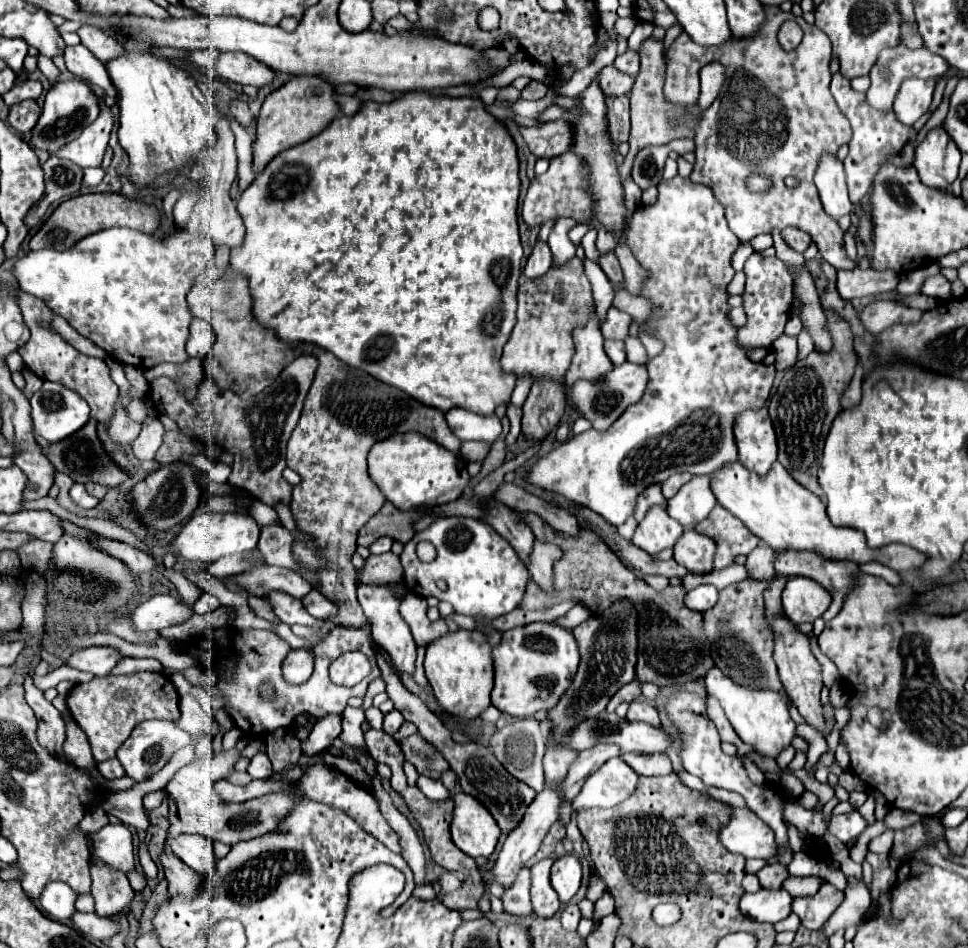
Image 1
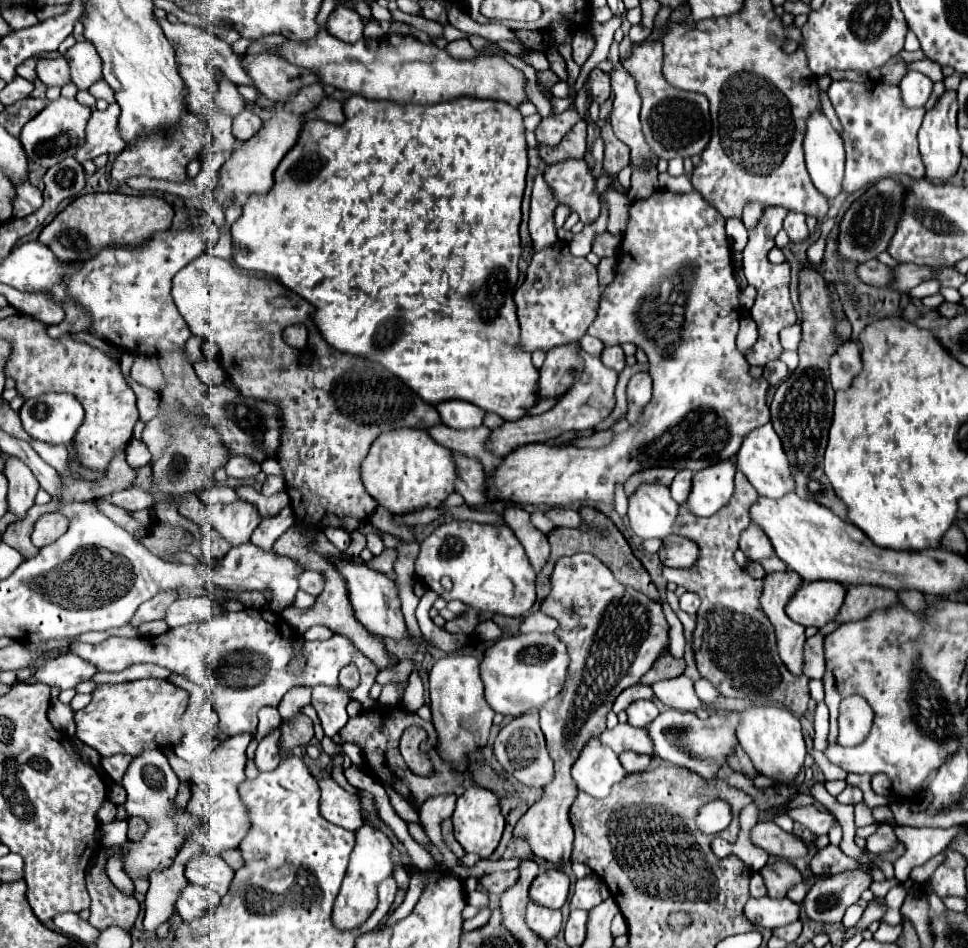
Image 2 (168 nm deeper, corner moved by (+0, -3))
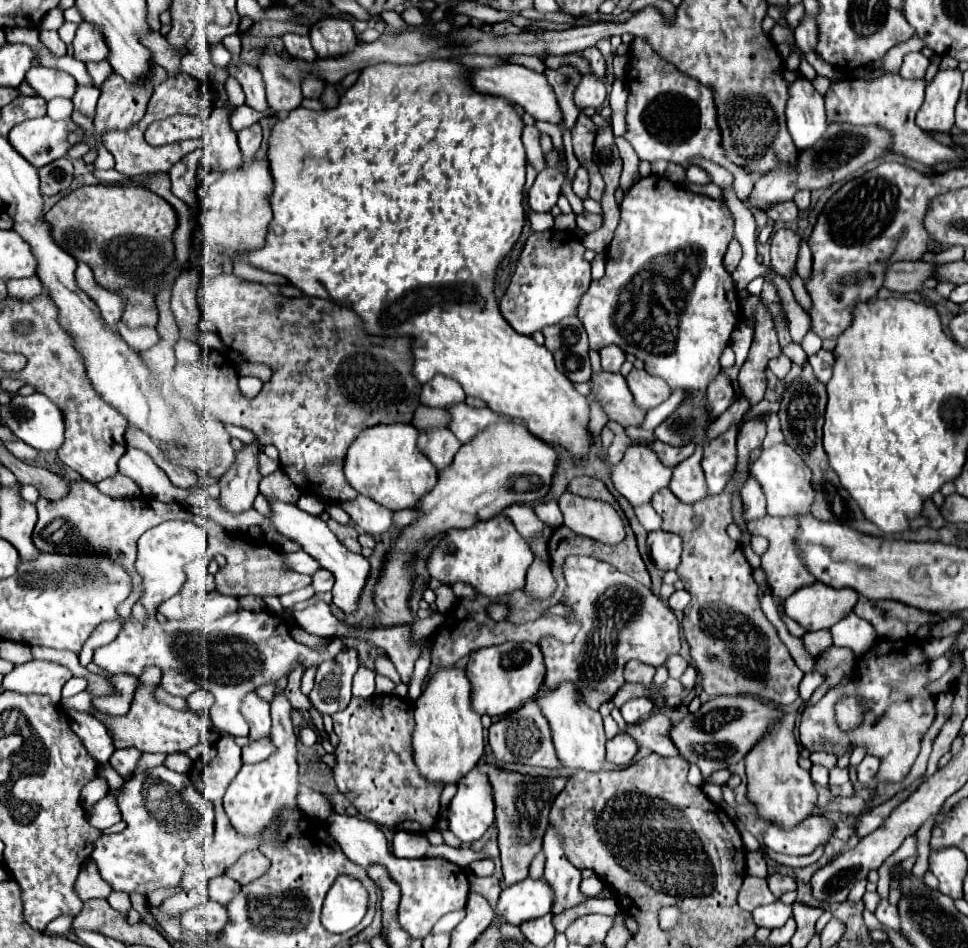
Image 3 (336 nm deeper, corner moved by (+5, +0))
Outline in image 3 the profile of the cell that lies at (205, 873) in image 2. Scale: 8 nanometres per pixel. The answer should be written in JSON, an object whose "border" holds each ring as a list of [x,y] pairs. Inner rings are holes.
{"border":[[[220,874],[216,878],[212,878],[208,882],[208,896],[216,902],[220,902],[222,906],[228,904],[232,900],[232,896],[240,890],[240,884],[234,882],[232,878],[228,878],[226,874]]]}

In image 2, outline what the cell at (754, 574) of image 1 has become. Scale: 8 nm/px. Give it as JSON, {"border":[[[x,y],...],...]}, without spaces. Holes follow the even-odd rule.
{"border":[[[751,523],[743,533],[741,533],[741,539],[739,539],[739,549],[749,555],[751,561],[757,561],[757,559],[763,559],[763,557],[769,557],[773,555],[773,545],[769,541],[769,537],[765,535],[765,531]]]}

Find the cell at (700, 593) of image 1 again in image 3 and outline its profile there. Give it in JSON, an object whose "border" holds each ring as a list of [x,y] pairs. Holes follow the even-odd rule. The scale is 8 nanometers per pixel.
{"border":[[[676,590],[668,600],[668,606],[676,612],[682,612],[688,604],[690,604],[690,594],[686,590]]]}

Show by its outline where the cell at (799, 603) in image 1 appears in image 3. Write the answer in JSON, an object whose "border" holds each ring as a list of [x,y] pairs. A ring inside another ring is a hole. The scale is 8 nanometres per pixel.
{"border":[[[822,582],[808,584],[796,594],[792,594],[786,604],[784,612],[806,630],[822,630],[834,626],[842,616],[852,612],[852,606],[858,600],[858,592],[852,588],[832,588]]]}

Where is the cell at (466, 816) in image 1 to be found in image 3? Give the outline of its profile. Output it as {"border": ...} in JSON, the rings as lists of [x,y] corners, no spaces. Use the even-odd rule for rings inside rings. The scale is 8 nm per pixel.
{"border":[[[474,768],[468,776],[464,776],[458,782],[458,792],[448,806],[448,826],[464,844],[472,844],[484,836],[484,832],[490,828],[492,822],[494,822],[492,786],[488,782],[488,776],[478,768]]]}

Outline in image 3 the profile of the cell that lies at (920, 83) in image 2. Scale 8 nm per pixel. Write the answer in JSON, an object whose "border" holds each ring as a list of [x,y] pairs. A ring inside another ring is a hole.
{"border":[[[912,52],[912,54],[904,56],[902,68],[900,68],[900,76],[902,78],[908,78],[908,80],[924,78],[928,66],[930,66],[930,60],[926,56],[922,56],[920,52]]]}

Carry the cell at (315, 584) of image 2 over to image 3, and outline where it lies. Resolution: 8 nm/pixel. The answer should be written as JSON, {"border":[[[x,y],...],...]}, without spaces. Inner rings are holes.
{"border":[[[318,570],[314,576],[312,576],[312,588],[314,592],[330,592],[334,586],[334,576],[328,574],[328,570]]]}

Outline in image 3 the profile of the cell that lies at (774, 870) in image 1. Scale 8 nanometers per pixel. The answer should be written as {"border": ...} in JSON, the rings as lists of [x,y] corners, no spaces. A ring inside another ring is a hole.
{"border":[[[773,873],[767,876],[768,887],[776,898],[780,898],[784,892],[797,890],[797,881],[788,875]]]}

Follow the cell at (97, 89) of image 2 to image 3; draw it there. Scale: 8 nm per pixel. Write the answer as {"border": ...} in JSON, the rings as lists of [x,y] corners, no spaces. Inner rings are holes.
{"border":[[[102,60],[102,62],[98,62],[98,64],[90,64],[90,78],[92,78],[92,82],[94,82],[94,86],[98,88],[102,82],[106,82],[106,74],[112,74],[112,70],[108,68],[108,62],[106,60]]]}

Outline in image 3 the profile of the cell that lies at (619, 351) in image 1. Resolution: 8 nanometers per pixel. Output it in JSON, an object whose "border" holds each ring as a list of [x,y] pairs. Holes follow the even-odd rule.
{"border":[[[614,344],[602,348],[600,350],[600,358],[602,358],[602,368],[606,372],[618,372],[620,366],[624,364],[624,352]]]}

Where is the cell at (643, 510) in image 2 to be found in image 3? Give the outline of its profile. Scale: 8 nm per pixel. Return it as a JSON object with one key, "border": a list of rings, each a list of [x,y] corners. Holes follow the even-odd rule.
{"border":[[[630,446],[618,466],[612,470],[614,488],[634,506],[648,504],[652,496],[668,486],[672,470],[662,466],[646,446]]]}

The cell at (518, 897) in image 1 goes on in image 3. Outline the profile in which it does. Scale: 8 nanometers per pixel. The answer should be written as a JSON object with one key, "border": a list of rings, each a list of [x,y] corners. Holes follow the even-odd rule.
{"border":[[[484,858],[484,860],[476,860],[470,864],[470,870],[476,874],[476,876],[492,876],[494,874],[494,862],[490,858]]]}

